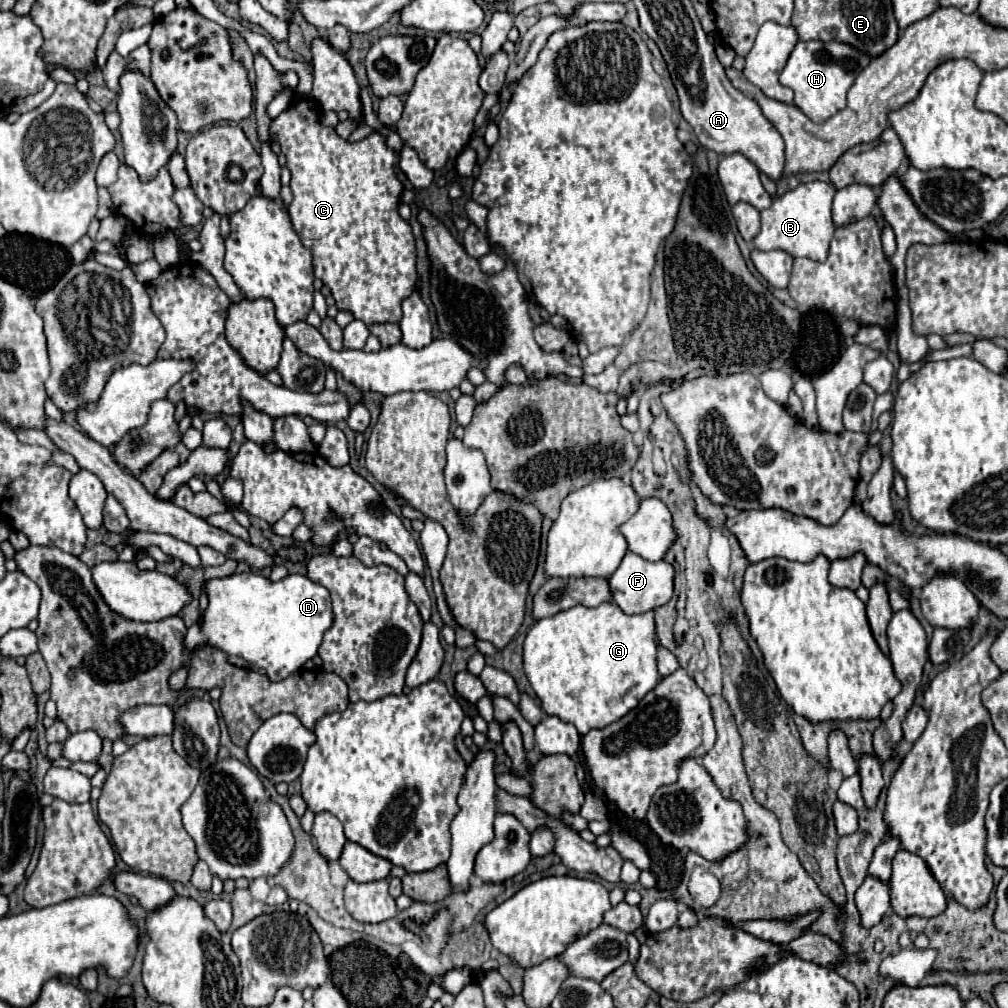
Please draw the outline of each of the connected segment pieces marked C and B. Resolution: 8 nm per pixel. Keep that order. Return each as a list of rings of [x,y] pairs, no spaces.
[[[300,98],[296,100],[288,110],[284,110],[276,120],[272,120],[270,132],[272,136],[278,136],[282,152],[286,154],[286,166],[292,172],[292,194],[294,200],[290,204],[290,218],[294,224],[294,230],[300,234],[302,242],[312,250],[314,254],[314,274],[316,278],[320,278],[332,292],[338,310],[348,310],[354,314],[356,320],[362,320],[366,326],[370,324],[398,324],[398,320],[402,318],[402,300],[406,300],[412,292],[414,292],[414,284],[416,284],[416,246],[414,246],[414,236],[412,236],[412,228],[410,224],[406,224],[400,214],[398,214],[398,200],[400,200],[400,192],[402,192],[402,182],[396,178],[394,174],[394,164],[398,164],[398,154],[392,152],[386,146],[384,136],[368,136],[360,142],[346,142],[344,138],[340,138],[334,128],[326,128],[318,122],[320,118],[320,108],[314,100],[310,98]]]
[[[816,180],[800,184],[796,190],[790,190],[784,196],[776,198],[770,208],[760,212],[762,228],[754,236],[754,246],[758,250],[784,250],[794,258],[804,256],[816,262],[824,262],[828,256],[830,240],[834,236],[834,224],[830,212],[834,192],[836,190],[832,184]]]

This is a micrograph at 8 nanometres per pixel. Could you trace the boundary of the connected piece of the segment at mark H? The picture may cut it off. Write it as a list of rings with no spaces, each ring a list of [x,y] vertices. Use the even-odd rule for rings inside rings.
[[[798,42],[780,74],[780,84],[792,88],[794,106],[812,122],[826,122],[846,106],[846,92],[854,78],[870,64],[870,58],[842,42]]]

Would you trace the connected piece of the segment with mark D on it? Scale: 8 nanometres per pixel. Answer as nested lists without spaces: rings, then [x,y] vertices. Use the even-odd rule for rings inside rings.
[[[242,572],[206,582],[206,592],[210,604],[204,612],[204,624],[188,628],[184,646],[194,648],[206,642],[224,650],[234,666],[262,668],[274,682],[284,680],[312,660],[318,654],[324,632],[334,622],[330,592],[300,574],[272,582],[256,572]]]

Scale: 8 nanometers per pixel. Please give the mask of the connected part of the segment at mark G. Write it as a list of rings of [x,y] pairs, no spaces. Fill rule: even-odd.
[[[606,602],[598,608],[574,606],[558,612],[556,616],[542,618],[526,634],[524,670],[546,714],[574,724],[580,736],[594,728],[606,728],[634,710],[662,678],[656,670],[654,612],[628,616],[614,602]]]

